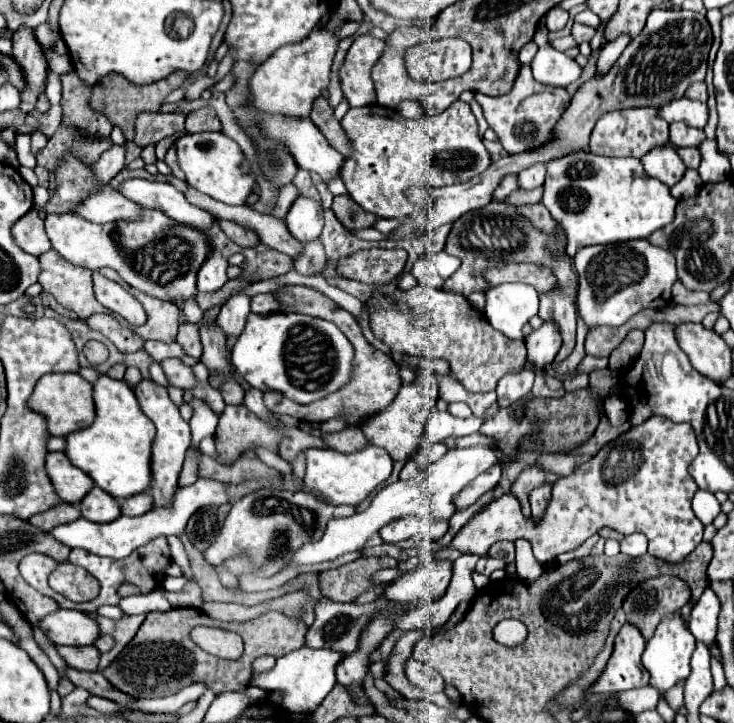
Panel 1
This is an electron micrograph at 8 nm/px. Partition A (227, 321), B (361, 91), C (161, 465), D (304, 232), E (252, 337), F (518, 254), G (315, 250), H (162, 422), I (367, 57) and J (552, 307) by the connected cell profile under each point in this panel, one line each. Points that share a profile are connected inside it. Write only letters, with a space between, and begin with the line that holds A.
A
B I
C H
D
E
F J
G

